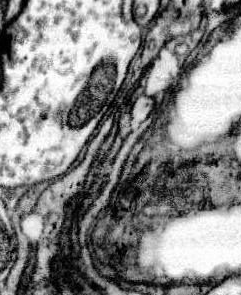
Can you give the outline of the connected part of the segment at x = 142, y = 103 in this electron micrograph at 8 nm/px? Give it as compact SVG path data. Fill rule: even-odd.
M140 95L140 97L132 103L132 111L130 111L132 121L130 121L130 125L132 125L132 127L138 127L138 125L152 113L152 109L154 109L154 101L152 101L150 97Z

